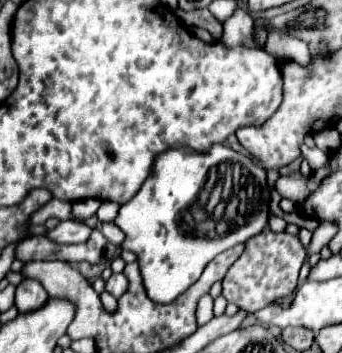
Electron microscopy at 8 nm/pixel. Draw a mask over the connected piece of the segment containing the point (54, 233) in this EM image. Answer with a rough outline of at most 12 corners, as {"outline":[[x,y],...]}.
{"outline":[[61,222],[45,236],[55,244],[81,244],[91,236],[91,228]]}

